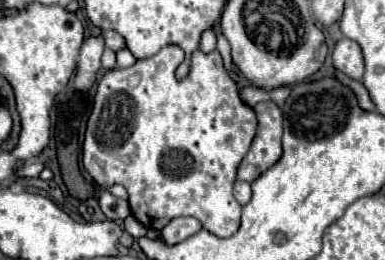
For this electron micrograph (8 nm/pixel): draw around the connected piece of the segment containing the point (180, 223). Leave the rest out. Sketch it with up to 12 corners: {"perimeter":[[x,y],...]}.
{"perimeter":[[174,218],[162,228],[168,244],[200,232],[196,218]]}

